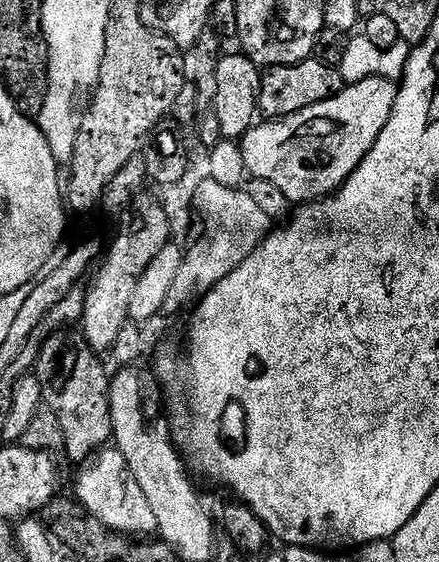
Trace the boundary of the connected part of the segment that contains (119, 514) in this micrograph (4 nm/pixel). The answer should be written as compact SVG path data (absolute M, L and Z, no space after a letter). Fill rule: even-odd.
M104 448L98 451L80 470L83 471L75 482L74 497L80 506L101 520L101 524L128 536L151 536L156 533L157 516L153 516L153 508L149 500L145 500L141 484L137 484L125 456L121 456L119 450Z

